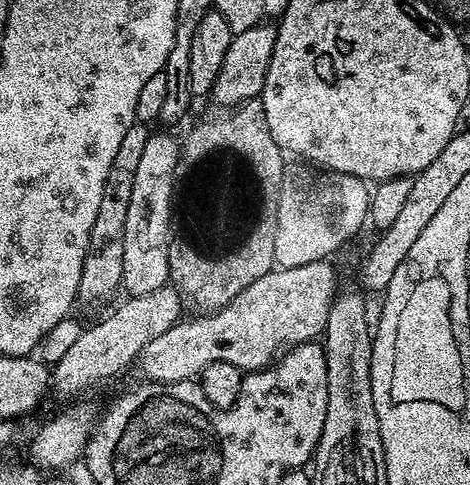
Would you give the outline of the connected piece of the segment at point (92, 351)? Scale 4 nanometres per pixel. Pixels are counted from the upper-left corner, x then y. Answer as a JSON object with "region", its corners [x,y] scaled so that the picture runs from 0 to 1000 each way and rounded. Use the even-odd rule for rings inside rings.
{"region":[[[362,584],[321,604],[287,612],[270,610],[266,619],[262,629],[245,627],[232,639],[236,645],[219,662],[209,662],[202,670],[191,672],[185,668],[174,680],[170,699],[162,699],[162,707],[153,707],[153,715],[136,732],[136,740],[128,740],[123,751],[113,755],[113,808],[119,806],[128,816],[140,819],[187,800],[189,794],[204,792],[206,786],[221,784],[223,777],[243,775],[257,761],[272,759],[274,753],[283,755],[294,742],[298,724],[306,724],[306,715],[315,715],[315,707],[323,707],[323,699],[349,691],[349,682],[357,682],[357,674],[366,674],[391,654],[391,645],[387,645],[389,614],[383,610],[381,598]]]}

